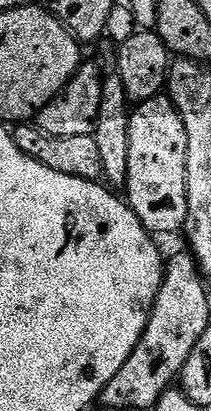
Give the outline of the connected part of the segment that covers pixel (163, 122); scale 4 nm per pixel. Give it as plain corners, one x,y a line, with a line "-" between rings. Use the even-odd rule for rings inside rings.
160,96
138,103
129,120
129,176
125,201
152,235
175,234
187,225
187,153
189,136
179,110
170,97

